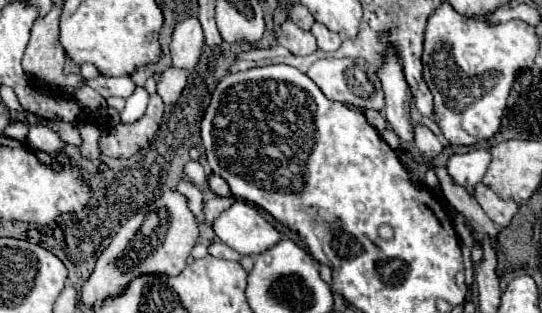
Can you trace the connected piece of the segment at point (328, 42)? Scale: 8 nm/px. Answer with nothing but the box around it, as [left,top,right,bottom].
[311,22,341,52]

